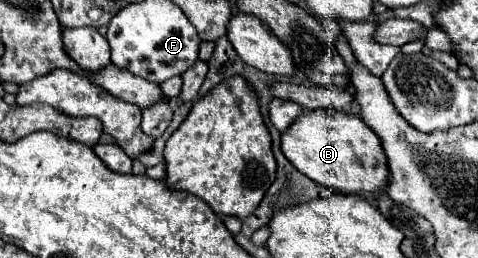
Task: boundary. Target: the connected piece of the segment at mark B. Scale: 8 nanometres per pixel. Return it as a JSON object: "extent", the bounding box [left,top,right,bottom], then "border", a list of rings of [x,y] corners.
{"extent":[282,109,388,195],"border":[[[334,109],[304,111],[282,133],[284,157],[306,177],[346,195],[384,191],[388,181],[386,155],[378,135],[354,113]]]}

